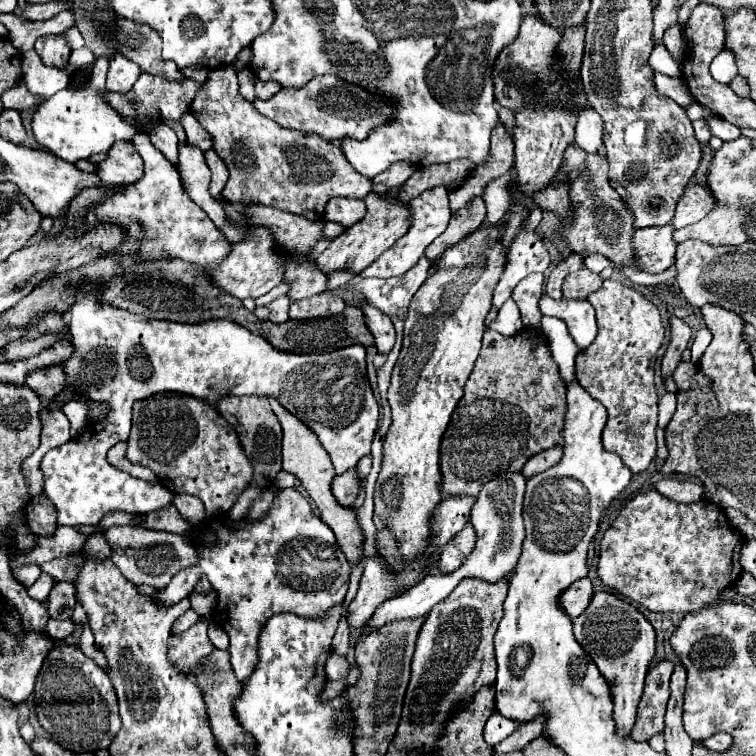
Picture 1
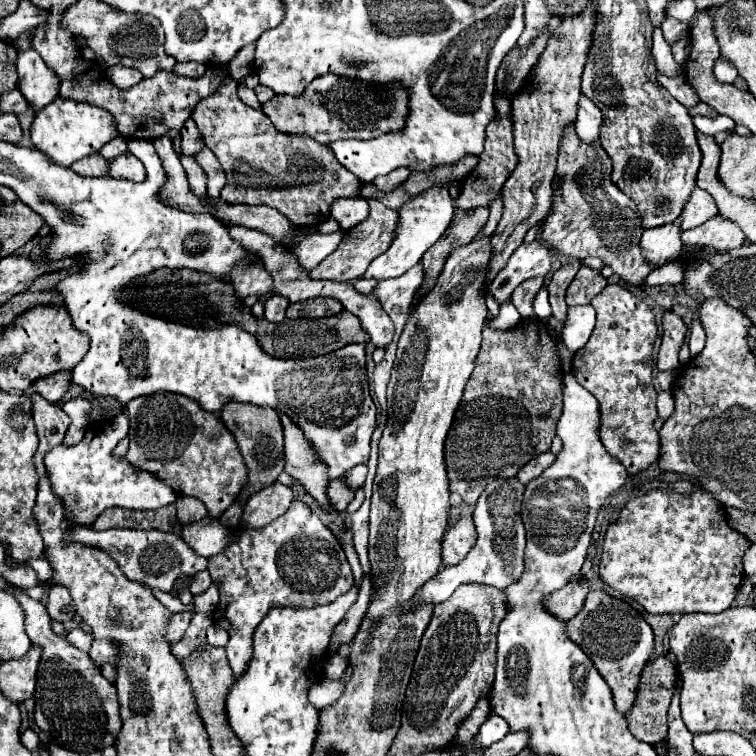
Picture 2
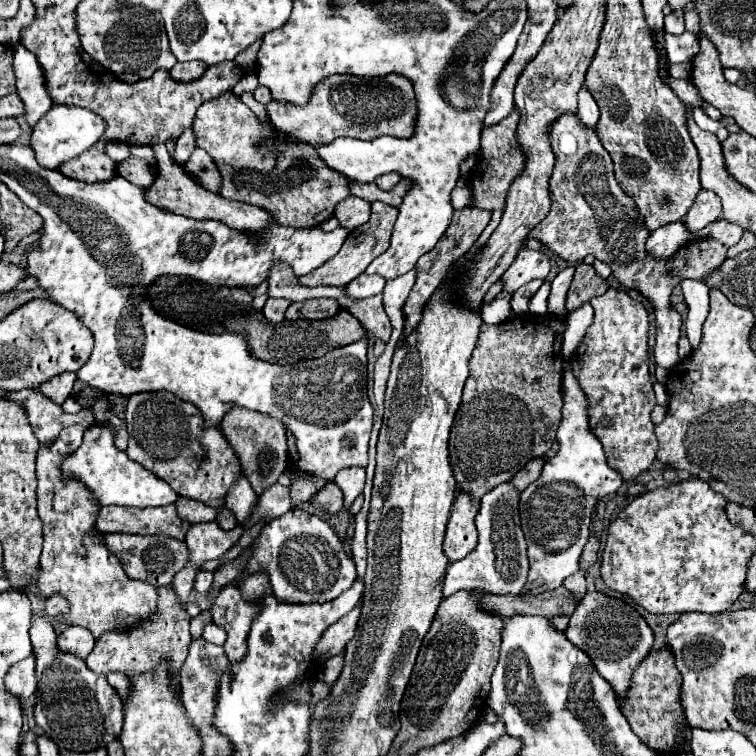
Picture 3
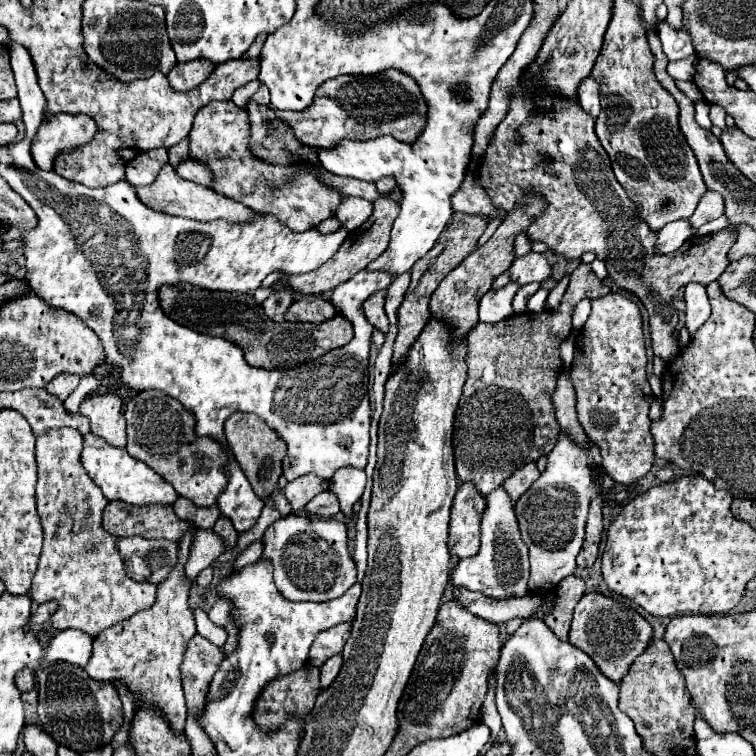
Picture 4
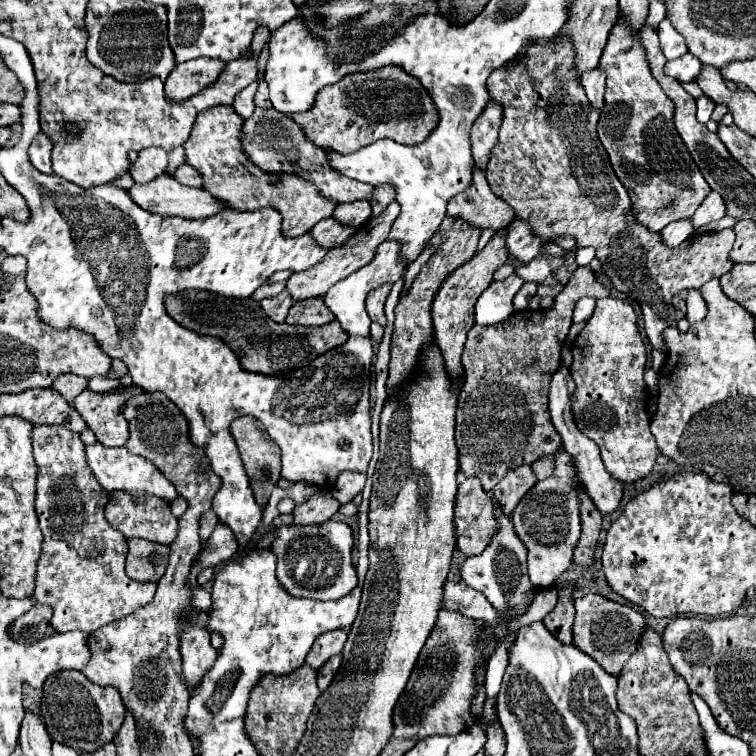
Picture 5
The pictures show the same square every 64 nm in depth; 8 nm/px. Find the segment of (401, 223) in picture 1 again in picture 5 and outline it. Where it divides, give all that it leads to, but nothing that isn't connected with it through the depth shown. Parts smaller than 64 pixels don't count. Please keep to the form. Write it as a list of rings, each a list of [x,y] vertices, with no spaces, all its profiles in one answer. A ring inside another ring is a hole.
[[[394,200],[394,202],[390,202],[390,204],[386,206],[386,210],[384,210],[380,216],[374,216],[374,218],[370,218],[366,224],[362,224],[362,226],[356,230],[356,234],[348,238],[346,244],[342,244],[342,246],[334,248],[332,252],[328,252],[328,256],[326,256],[322,262],[318,262],[316,266],[312,266],[312,268],[308,268],[308,270],[304,270],[304,272],[292,274],[292,276],[288,278],[288,282],[286,282],[286,288],[290,290],[290,294],[292,294],[296,300],[314,298],[314,296],[324,296],[336,282],[344,280],[346,276],[350,276],[352,272],[356,272],[360,266],[370,264],[370,262],[372,262],[372,256],[376,254],[378,244],[382,244],[384,240],[388,240],[388,232],[390,232],[392,222],[396,220],[398,214],[400,214],[400,204],[396,204],[396,200]]]

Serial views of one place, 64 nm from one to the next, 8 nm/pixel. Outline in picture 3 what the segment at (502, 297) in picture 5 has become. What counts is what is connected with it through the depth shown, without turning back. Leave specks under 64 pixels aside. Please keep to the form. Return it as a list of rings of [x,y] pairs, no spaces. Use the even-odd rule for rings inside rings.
[[[498,294],[492,304],[482,304],[482,320],[486,324],[500,324],[510,312],[510,294]]]

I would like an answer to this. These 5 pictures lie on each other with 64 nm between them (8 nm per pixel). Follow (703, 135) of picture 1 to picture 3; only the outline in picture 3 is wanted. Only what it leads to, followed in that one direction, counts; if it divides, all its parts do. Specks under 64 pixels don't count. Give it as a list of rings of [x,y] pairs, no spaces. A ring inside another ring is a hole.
[[[694,108],[692,110],[692,118],[694,118],[694,122],[702,128],[702,130],[706,130],[706,132],[718,132],[720,128],[726,128],[730,122],[720,122],[720,120],[712,120],[712,118],[708,118],[704,112],[702,112],[702,108]]]

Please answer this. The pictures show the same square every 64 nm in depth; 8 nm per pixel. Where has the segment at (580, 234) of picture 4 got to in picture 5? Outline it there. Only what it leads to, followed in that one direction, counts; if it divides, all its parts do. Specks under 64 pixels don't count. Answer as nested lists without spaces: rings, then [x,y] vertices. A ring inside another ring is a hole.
[[[560,38],[556,48],[552,48],[548,42],[534,42],[522,60],[492,72],[492,76],[488,78],[490,98],[498,100],[504,106],[504,118],[498,142],[492,148],[490,162],[486,166],[486,180],[490,184],[490,190],[514,208],[516,218],[530,220],[534,236],[546,242],[554,242],[556,238],[566,236],[576,240],[576,248],[596,248],[596,256],[604,264],[604,272],[612,280],[614,288],[624,294],[632,294],[632,298],[642,306],[646,334],[652,348],[666,352],[662,332],[676,320],[674,308],[670,304],[672,296],[686,288],[700,288],[704,282],[726,274],[732,268],[728,252],[732,250],[736,236],[732,228],[698,234],[672,250],[662,244],[660,234],[648,232],[648,228],[640,226],[634,220],[634,214],[630,214],[630,196],[616,178],[608,154],[596,134],[600,112],[588,104],[580,80],[576,80],[576,74],[572,72],[572,66],[572,42],[568,38]]]

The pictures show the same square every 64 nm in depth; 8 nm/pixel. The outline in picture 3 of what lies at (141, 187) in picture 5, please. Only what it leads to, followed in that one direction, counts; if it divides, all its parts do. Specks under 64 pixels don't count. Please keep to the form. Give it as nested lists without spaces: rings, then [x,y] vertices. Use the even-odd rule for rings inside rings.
[[[156,144],[156,148],[152,148],[152,150],[154,150],[156,160],[158,160],[160,176],[150,186],[146,196],[154,206],[160,206],[160,208],[166,208],[170,212],[176,212],[176,214],[182,214],[182,216],[188,216],[188,218],[196,218],[196,220],[212,218],[212,220],[224,222],[224,224],[228,224],[230,228],[236,228],[236,230],[256,230],[256,228],[268,228],[268,224],[274,224],[272,216],[268,216],[268,212],[262,212],[262,208],[252,208],[244,202],[224,200],[222,196],[212,194],[206,188],[194,184],[192,178],[180,168],[180,164],[176,164],[172,160],[172,156],[166,150],[166,144]]]

